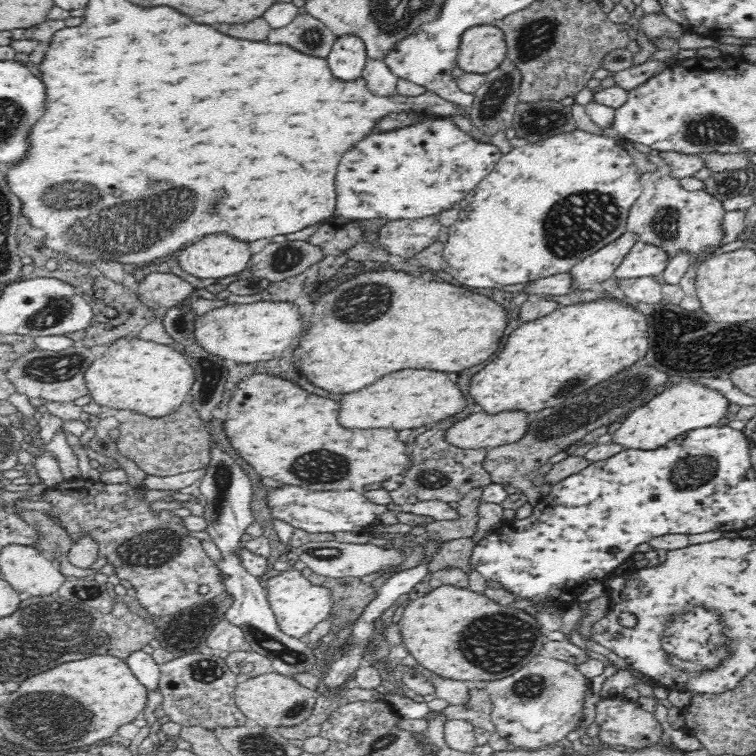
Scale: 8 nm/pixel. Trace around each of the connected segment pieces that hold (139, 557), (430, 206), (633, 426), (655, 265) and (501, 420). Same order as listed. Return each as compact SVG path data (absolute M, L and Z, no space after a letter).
M80 479L75 481L65 481L56 484L56 486L51 487L45 493L46 501L53 504L54 508L50 511L54 516L59 516L63 528L67 530L69 535L75 540L79 534L90 533L92 538L96 539L96 543L99 546L99 554L102 557L106 557L108 562L112 563L114 566L114 572L120 579L128 580L132 588L138 589L138 602L146 609L146 612L152 616L168 616L177 613L179 610L188 609L189 606L202 604L211 601L220 595L223 590L223 584L221 583L221 578L219 578L219 572L215 561L206 556L204 550L202 550L200 540L188 537L187 530L181 525L181 520L176 518L170 513L170 511L160 511L159 513L152 513L149 506L142 501L142 495L145 491L140 488L132 487L128 484L106 484L102 481L82 481Z
M432 113L420 115L417 121L402 128L370 134L352 146L338 164L336 172L336 210L333 216L348 221L385 218L393 220L416 220L457 207L477 184L494 170L494 165L503 155L492 143L476 140L460 129L449 117Z
M689 379L677 385L669 384L651 402L621 420L620 428L612 435L612 442L623 450L658 450L679 434L716 424L724 418L729 404L717 390L700 386Z
M636 241L614 272L616 279L654 277L662 273L669 259L661 249L642 241Z
M483 411L473 412L454 426L448 426L443 437L450 446L464 450L494 449L520 440L530 416L520 411L497 416L488 416Z

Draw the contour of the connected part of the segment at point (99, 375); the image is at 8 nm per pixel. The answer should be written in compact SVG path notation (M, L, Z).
M118 340L116 344L108 347L102 358L95 358L94 362L83 374L85 385L89 390L89 396L100 407L110 410L129 410L152 418L169 416L174 413L184 399L189 395L195 382L194 369L189 365L185 355L177 349L172 349L164 344L156 342L145 342L144 340Z

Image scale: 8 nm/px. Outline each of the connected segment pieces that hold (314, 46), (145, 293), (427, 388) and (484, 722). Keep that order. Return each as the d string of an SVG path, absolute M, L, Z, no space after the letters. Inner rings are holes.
M308 13L297 15L294 22L286 28L272 30L266 42L270 44L286 44L302 54L310 54L314 58L328 58L337 36L322 22L312 18Z
M150 274L138 288L140 301L158 310L172 309L194 292L194 287L174 274Z
M400 370L388 374L354 394L346 394L340 398L340 426L346 428L418 428L424 424L432 424L444 420L456 412L462 412L466 406L464 396L454 386L454 382L434 370Z
M471 685L470 700L466 704L449 704L440 713L446 720L469 720L473 726L492 733L496 732L496 725L492 722L492 708L486 689L476 689Z

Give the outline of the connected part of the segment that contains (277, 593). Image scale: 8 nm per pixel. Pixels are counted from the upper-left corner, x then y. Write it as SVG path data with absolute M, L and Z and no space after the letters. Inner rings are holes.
M281 567L281 573L269 578L265 589L278 628L290 638L300 639L306 636L316 624L329 618L333 608L330 589L312 584L300 571L295 571L290 567Z

